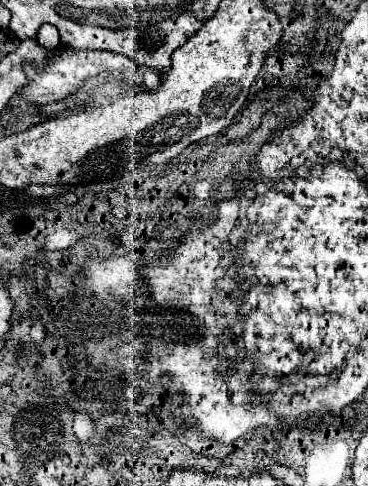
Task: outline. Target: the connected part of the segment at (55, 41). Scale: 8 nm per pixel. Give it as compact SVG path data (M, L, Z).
M42 24L40 30L38 30L38 34L36 34L36 42L38 42L40 46L44 46L44 48L54 48L54 46L58 46L58 44L60 44L60 38L58 38L56 26L52 26L52 24Z

